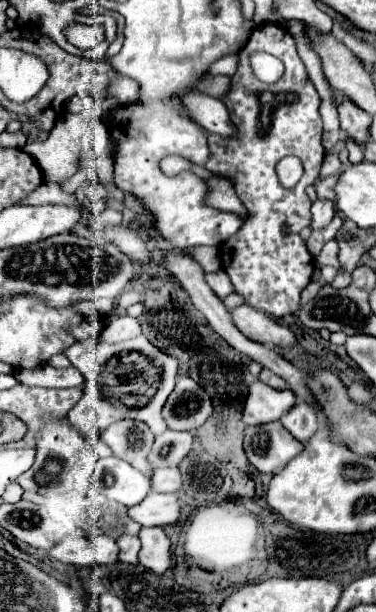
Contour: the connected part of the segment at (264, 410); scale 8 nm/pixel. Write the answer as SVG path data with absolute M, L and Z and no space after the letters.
M254 381L248 387L248 397L244 401L242 421L246 425L262 425L266 421L278 421L290 405L296 403L296 395L290 389L278 391L262 381Z

